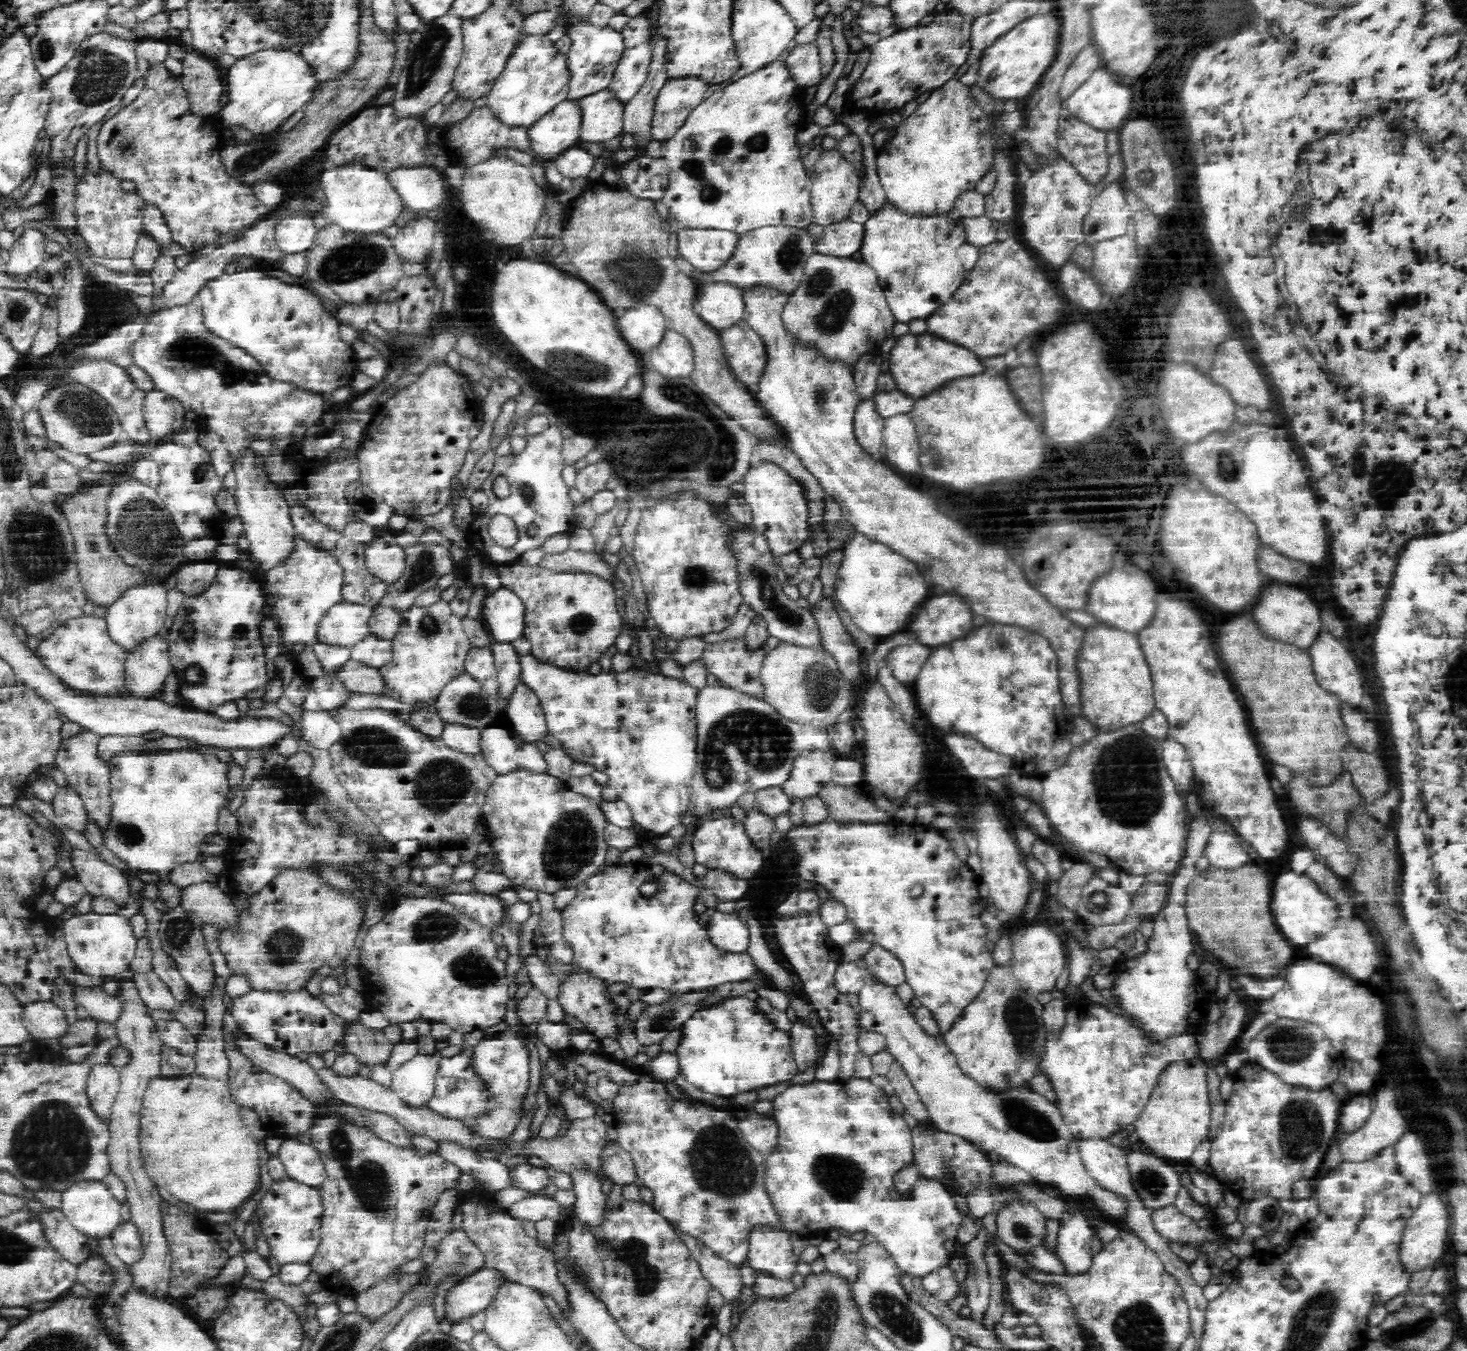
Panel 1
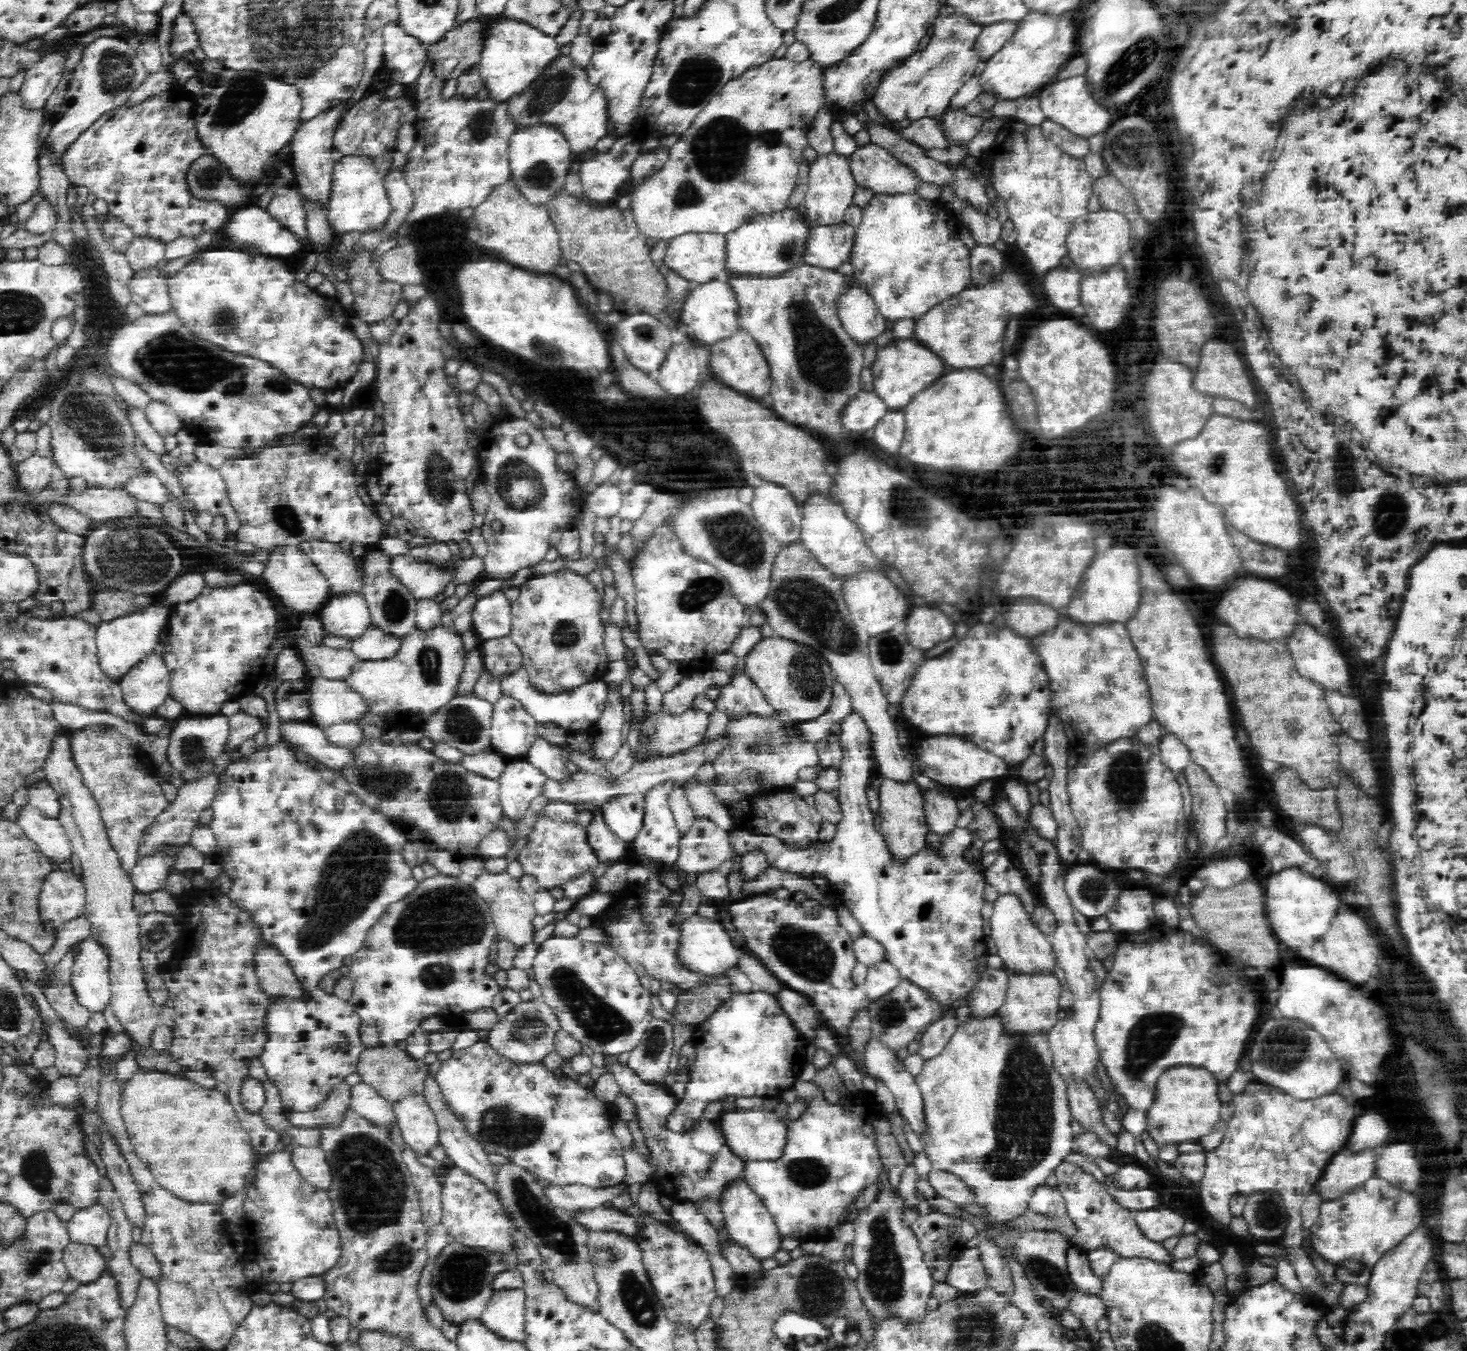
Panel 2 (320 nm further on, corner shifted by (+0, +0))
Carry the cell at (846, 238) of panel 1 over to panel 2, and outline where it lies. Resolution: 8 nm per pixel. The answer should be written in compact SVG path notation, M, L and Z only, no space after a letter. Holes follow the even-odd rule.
M846 222L831 224L830 226L811 227L803 260L806 264L826 270L836 271L844 262L849 262L854 244L856 229Z

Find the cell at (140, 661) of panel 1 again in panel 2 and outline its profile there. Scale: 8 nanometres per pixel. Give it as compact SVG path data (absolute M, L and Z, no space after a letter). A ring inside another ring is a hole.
M150 654L129 668L119 683L126 705L135 713L150 717L169 697L170 681L163 658Z

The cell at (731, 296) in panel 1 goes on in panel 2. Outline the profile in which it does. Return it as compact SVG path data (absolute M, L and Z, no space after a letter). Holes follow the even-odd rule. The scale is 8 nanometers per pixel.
M724 278L692 285L683 304L681 311L678 312L679 320L692 328L690 337L705 347L732 336L739 329L739 304L733 288Z

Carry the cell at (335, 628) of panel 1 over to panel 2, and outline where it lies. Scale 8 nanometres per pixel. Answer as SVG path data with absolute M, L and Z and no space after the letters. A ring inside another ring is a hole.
M336 595L318 610L326 634L354 641L372 626L371 616L363 595Z

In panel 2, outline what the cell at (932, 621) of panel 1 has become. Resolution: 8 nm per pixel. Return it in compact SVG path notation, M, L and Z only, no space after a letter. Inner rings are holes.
M911 608L904 625L908 643L921 650L928 650L957 635L954 620L944 612L930 608Z

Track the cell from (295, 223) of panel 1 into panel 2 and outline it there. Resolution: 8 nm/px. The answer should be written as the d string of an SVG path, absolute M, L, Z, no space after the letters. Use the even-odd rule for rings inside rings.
M260 206L235 208L224 234L235 244L256 248L255 254L286 259L303 253L300 239Z

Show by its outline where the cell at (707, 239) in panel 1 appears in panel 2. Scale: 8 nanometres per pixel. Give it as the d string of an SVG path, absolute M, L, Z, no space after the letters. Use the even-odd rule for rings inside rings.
M688 233L668 241L663 264L694 285L710 282L718 274L724 274L725 260L725 235Z

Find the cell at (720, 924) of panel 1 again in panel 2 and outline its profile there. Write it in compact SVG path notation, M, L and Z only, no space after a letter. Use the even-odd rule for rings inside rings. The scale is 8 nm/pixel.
M700 914L688 916L682 923L681 947L678 955L690 970L708 975L720 975L728 968L737 966L737 949L720 922L711 918L704 918Z

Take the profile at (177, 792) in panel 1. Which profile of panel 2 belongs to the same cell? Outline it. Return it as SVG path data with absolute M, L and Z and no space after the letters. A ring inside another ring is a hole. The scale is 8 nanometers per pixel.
M166 843L155 851L140 855L130 872L135 891L151 893L164 888L180 850L182 844Z

